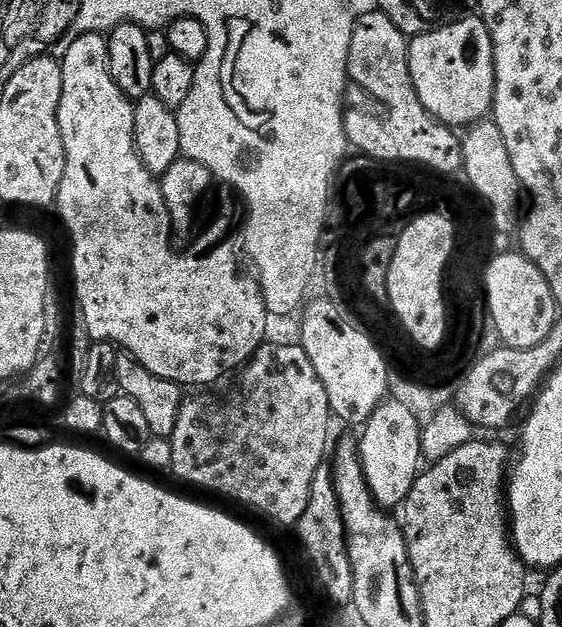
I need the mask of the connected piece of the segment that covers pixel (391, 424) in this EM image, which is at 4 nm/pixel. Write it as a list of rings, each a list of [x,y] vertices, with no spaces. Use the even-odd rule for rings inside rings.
[[[385,400],[363,423],[361,434],[358,434],[358,445],[360,448],[360,459],[366,476],[366,484],[374,496],[374,500],[385,510],[392,512],[404,505],[406,496],[410,496],[410,488],[414,488],[416,477],[422,473],[422,455],[420,452],[420,432],[422,422],[416,416],[416,411],[411,410],[395,400]]]

